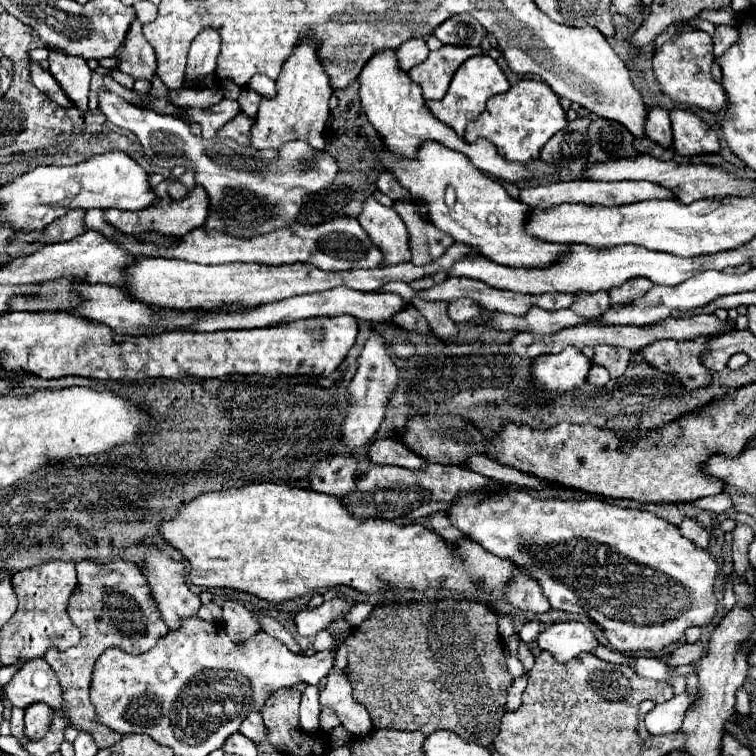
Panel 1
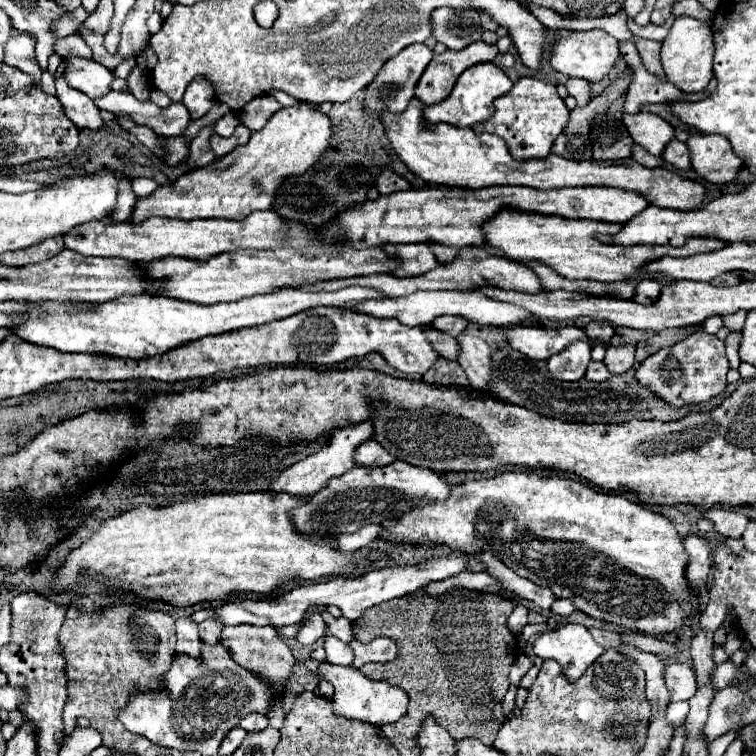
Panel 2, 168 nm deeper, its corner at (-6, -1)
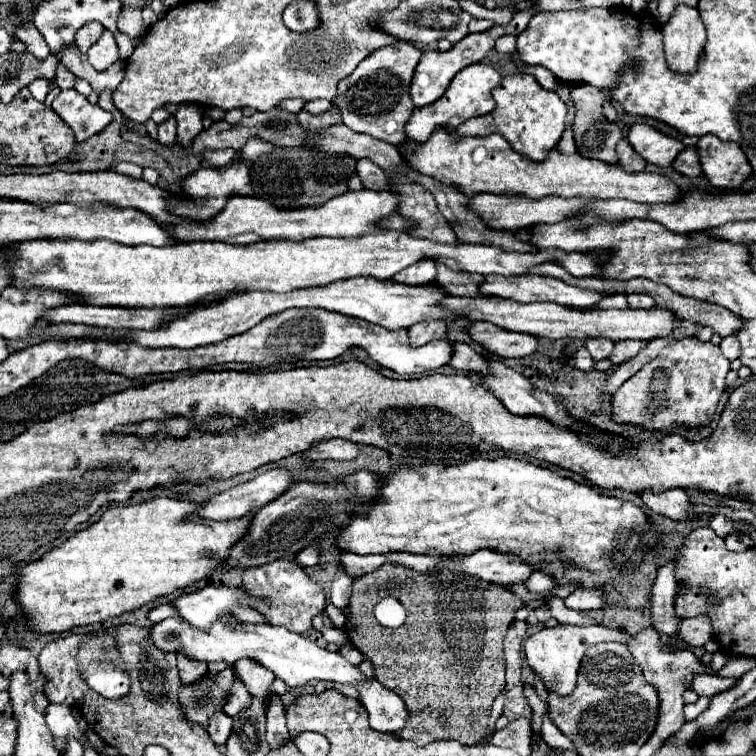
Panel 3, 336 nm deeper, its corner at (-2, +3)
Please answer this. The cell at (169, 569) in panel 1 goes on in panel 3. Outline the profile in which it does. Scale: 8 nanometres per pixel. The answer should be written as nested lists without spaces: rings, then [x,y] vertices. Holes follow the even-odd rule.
[[[177,654],[177,668],[179,668],[183,684],[193,684],[193,682],[197,682],[197,678],[203,678],[207,672],[205,662],[193,662],[183,654]]]

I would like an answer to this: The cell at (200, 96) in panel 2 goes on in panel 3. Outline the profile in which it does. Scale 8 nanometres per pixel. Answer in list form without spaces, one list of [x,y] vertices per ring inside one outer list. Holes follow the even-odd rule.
[[[181,104],[177,114],[177,144],[181,144],[183,148],[193,144],[193,138],[203,130],[201,124],[201,110],[195,104]]]

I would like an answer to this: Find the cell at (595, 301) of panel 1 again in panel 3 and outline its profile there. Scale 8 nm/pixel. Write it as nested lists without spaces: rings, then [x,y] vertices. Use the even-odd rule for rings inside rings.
[[[585,340],[585,346],[591,352],[593,362],[605,360],[613,352],[613,342],[611,340]]]

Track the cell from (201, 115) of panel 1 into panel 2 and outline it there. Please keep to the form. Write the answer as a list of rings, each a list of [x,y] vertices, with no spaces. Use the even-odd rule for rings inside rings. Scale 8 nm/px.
[[[109,92],[103,98],[97,98],[95,104],[101,110],[109,110],[115,118],[129,118],[139,126],[149,126],[155,134],[163,136],[179,136],[187,130],[189,112],[183,102],[171,104],[167,108],[159,108],[151,100],[137,100],[131,92]]]

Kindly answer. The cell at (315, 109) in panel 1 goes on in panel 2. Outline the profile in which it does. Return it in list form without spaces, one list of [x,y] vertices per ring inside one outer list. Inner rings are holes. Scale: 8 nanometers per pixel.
[[[297,102],[293,108],[281,108],[277,110],[265,124],[265,128],[251,134],[251,140],[245,146],[235,148],[223,158],[215,158],[211,164],[191,170],[177,178],[173,184],[159,186],[153,194],[137,198],[129,222],[145,222],[145,218],[159,216],[159,218],[177,218],[177,220],[197,220],[197,218],[229,218],[229,220],[241,220],[247,218],[255,210],[269,210],[271,200],[281,186],[281,182],[289,176],[301,176],[305,174],[329,148],[331,138],[331,120],[327,114],[319,110],[319,104],[309,102]],[[253,182],[259,182],[263,190],[255,188]]]

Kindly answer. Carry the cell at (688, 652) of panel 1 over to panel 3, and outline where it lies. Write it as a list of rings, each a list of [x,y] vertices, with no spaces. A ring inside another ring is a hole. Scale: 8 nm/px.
[[[559,624],[555,628],[541,628],[535,634],[531,634],[525,640],[523,646],[523,654],[525,660],[531,668],[533,674],[537,674],[547,692],[555,692],[561,696],[567,696],[575,690],[575,682],[577,682],[577,670],[581,664],[581,658],[585,654],[585,650],[597,642],[619,642],[619,644],[627,644],[631,640],[629,634],[625,634],[623,630],[613,630],[613,628],[605,628],[605,626],[571,626],[571,624]]]

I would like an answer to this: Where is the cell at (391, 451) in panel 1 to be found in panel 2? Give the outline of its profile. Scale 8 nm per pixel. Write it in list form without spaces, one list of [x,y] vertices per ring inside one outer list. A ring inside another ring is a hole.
[[[367,440],[363,442],[357,452],[355,452],[355,462],[359,466],[385,466],[389,462],[395,462],[397,458],[393,458],[381,444],[377,444],[377,440]]]

